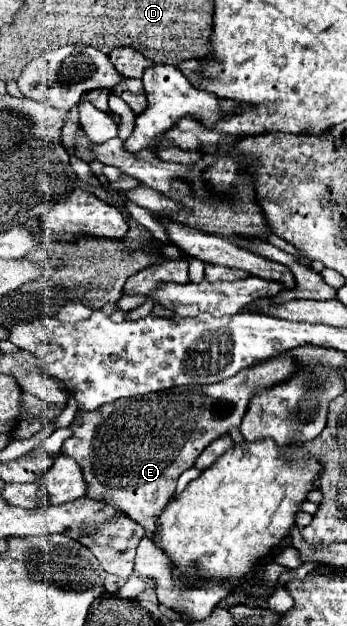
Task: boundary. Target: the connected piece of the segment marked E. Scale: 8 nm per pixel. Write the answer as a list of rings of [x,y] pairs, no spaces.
[[[277,355],[265,363],[243,369],[237,375],[229,377],[227,381],[219,381],[215,385],[185,385],[185,387],[175,387],[159,393],[149,393],[143,397],[119,399],[93,413],[83,413],[83,423],[71,425],[73,437],[63,443],[61,453],[69,455],[81,465],[89,487],[87,497],[119,507],[123,513],[127,513],[127,517],[131,517],[133,521],[137,521],[139,525],[143,525],[153,533],[155,519],[159,517],[167,501],[173,497],[179,475],[185,469],[193,467],[195,459],[211,441],[229,433],[231,427],[241,425],[247,405],[257,391],[291,379],[295,371],[297,371],[297,363],[291,355]]]

